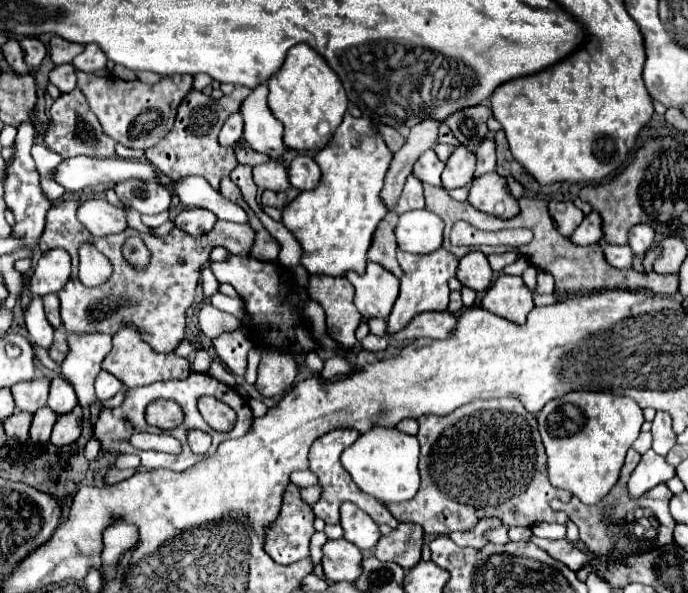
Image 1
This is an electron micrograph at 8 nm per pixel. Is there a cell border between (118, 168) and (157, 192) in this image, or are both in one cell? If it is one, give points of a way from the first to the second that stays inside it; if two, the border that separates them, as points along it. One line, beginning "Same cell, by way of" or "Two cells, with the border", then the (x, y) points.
Two cells, with the border (113, 188), (116, 184), (118, 184), (118, 182), (128, 181), (129, 179), (138, 179), (141, 181), (160, 180)

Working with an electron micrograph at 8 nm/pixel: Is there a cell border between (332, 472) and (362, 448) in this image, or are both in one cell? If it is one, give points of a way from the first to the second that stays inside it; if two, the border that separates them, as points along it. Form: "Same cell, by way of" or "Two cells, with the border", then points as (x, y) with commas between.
Two cells, with the border (361, 435), (352, 446), (342, 452), (341, 461), (343, 467), (348, 471), (352, 480), (362, 492), (373, 496), (376, 500), (386, 505)

